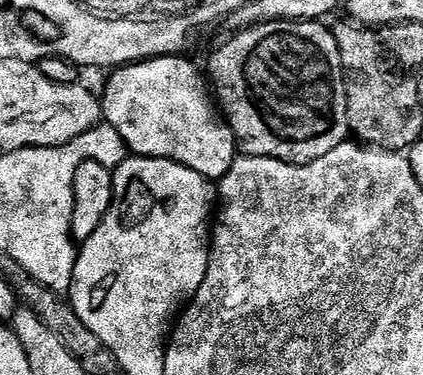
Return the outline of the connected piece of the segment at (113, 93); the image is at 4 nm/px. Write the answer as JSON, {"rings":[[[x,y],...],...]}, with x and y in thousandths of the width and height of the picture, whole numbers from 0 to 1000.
{"rings":[[[430,147],[371,149],[270,184],[255,200],[262,205],[253,213],[253,237],[239,245],[243,320],[262,331],[277,357],[286,357],[286,368],[319,416],[355,416],[359,427],[407,427],[447,453],[466,453],[466,464],[494,483],[515,485],[556,429],[556,363],[504,275],[482,195],[470,195],[447,163],[433,157]]]}

